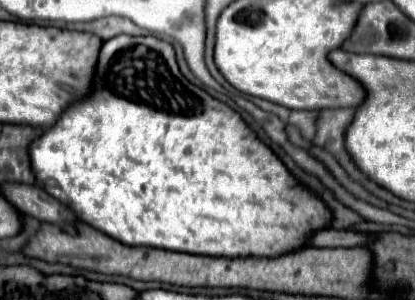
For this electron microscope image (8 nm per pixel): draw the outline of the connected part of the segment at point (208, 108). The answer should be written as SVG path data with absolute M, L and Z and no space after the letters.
M117 35L105 41L97 63L93 93L85 101L71 105L67 113L63 113L53 127L49 127L39 139L35 139L29 147L29 155L31 155L31 167L33 173L37 175L39 187L47 189L49 195L61 199L61 203L69 203L69 207L73 207L75 215L79 215L83 223L107 233L109 237L119 239L125 245L147 245L147 247L211 255L211 257L249 257L249 255L277 257L277 255L285 255L287 251L297 251L305 247L311 235L315 235L323 227L329 227L333 221L333 215L325 205L325 223L323 223L323 201L289 173L283 161L263 141L259 141L259 137L247 127L247 123L241 119L241 115L235 109L231 109L223 101L213 99L203 87L193 85L183 77L175 59L173 45L155 35L145 35L145 37Z

